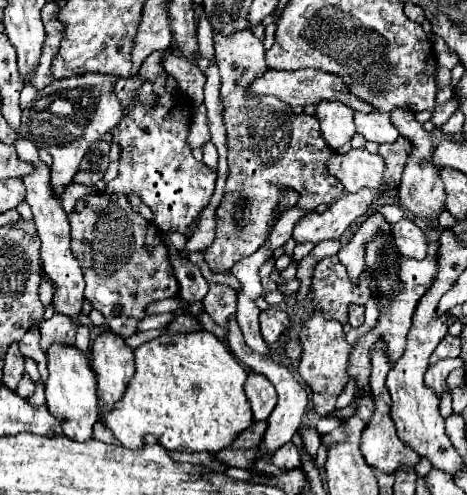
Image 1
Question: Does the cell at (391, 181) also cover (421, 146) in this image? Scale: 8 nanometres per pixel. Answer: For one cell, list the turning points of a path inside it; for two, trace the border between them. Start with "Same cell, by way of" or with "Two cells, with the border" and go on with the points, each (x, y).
Two cells, with the border (398, 189), (398, 186), (401, 185), (407, 155), (410, 154), (411, 150), (411, 144), (406, 138), (399, 136)

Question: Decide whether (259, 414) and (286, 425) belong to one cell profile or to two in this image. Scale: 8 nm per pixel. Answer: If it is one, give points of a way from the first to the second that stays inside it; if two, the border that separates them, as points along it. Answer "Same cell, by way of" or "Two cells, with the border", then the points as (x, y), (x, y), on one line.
Two cells, with the border (250, 371), (257, 372), (262, 374), (263, 377), (268, 378), (274, 385), (275, 393), (277, 393), (275, 410), (270, 414), (267, 421)

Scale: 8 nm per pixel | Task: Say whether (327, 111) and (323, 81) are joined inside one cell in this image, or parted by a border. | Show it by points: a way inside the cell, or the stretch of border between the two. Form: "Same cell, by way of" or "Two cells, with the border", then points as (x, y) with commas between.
Two cells, with the border (316, 105), (325, 101), (338, 101), (343, 102), (346, 106), (350, 106), (355, 112)

